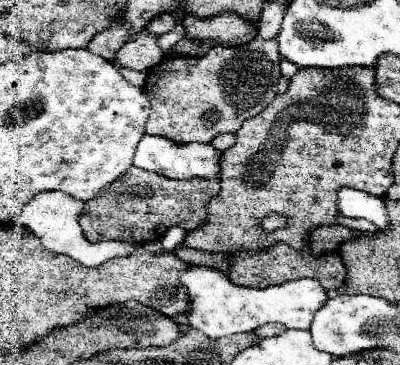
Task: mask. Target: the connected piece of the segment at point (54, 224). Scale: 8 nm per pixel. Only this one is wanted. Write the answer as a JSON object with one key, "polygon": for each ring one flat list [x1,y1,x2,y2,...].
{"polygon":[[41,192,23,208,23,212,19,214,17,220,23,226,27,226,43,242,45,248,49,248,57,254,67,254,85,266,97,266,111,258,127,257,137,246,143,246,150,252,162,251,160,241,132,245,121,241,102,241,99,244,91,244,87,238,83,238,83,230,79,226,79,214,83,212,83,206,85,206,85,202,73,198,65,192]]}

